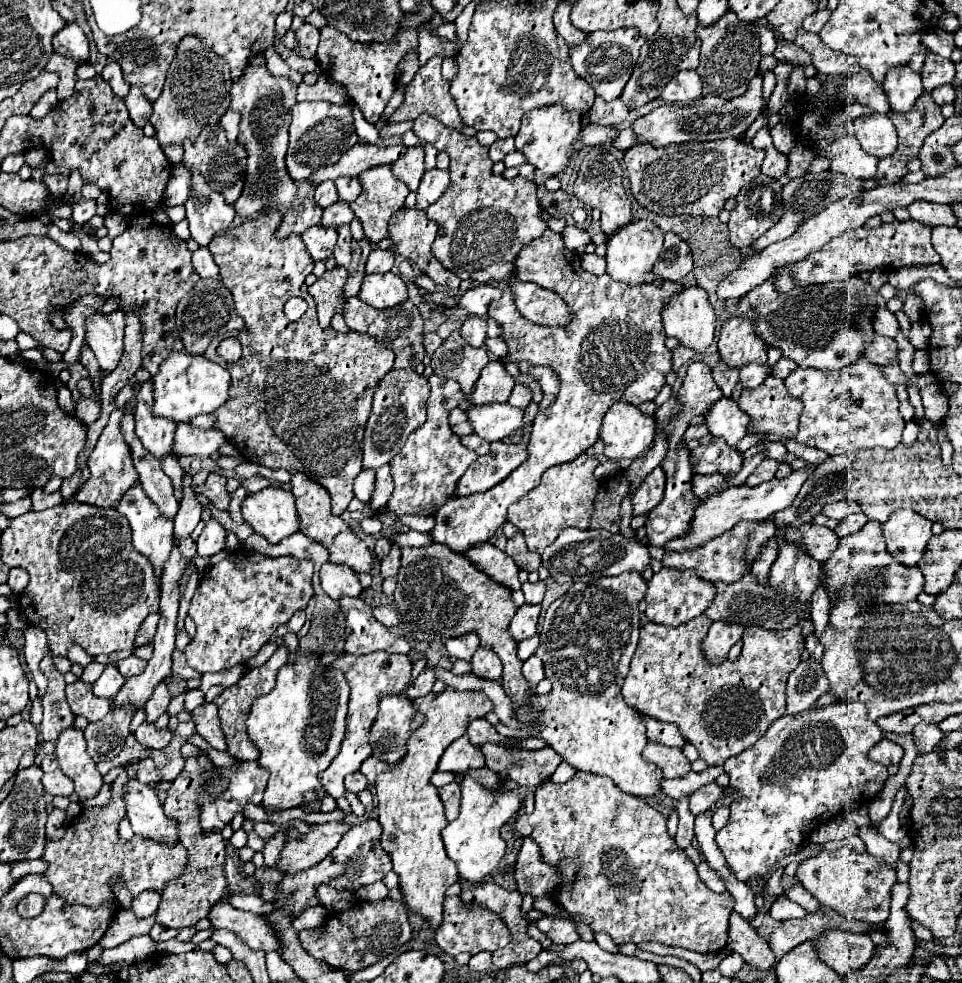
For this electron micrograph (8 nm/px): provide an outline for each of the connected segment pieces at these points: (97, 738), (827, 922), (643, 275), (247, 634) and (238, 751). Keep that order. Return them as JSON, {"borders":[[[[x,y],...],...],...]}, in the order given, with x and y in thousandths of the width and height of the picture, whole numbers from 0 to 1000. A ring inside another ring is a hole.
{"borders":[[[[124,717],[117,719],[105,733],[93,736],[88,742],[90,766],[93,770],[103,774],[115,774],[130,760],[130,752],[136,746],[134,738],[140,727],[140,717]]],[[[851,923],[847,929],[839,931],[837,935],[816,937],[808,945],[804,945],[799,961],[804,967],[808,967],[808,978],[810,978],[812,972],[816,972],[818,967],[822,967],[824,963],[828,963],[835,957],[847,955],[851,949],[856,949],[860,945],[878,945],[878,947],[883,945],[883,947],[899,949],[901,945],[910,945],[910,943],[901,943],[893,937],[885,939],[878,933],[874,933],[870,927],[866,927],[862,923]]],[[[660,225],[654,227],[650,233],[639,237],[631,245],[631,278],[639,286],[648,286],[654,290],[666,288],[666,286],[679,286],[677,274],[683,266],[683,259],[689,249],[689,235],[679,225]]],[[[242,561],[236,569],[217,577],[211,583],[209,595],[201,605],[196,628],[203,632],[205,646],[192,660],[194,674],[205,683],[234,683],[248,674],[257,674],[261,668],[269,664],[269,660],[280,652],[280,648],[288,642],[288,638],[296,636],[307,622],[319,620],[321,609],[325,607],[325,571],[309,569],[309,567],[275,567],[265,561]]],[[[296,655],[289,657],[288,661],[271,679],[263,679],[259,681],[251,691],[248,695],[244,695],[242,699],[234,701],[226,711],[226,719],[228,719],[228,729],[230,729],[230,742],[234,746],[234,754],[236,754],[236,766],[244,772],[255,772],[255,774],[267,774],[269,772],[269,762],[263,758],[263,754],[259,752],[257,748],[257,740],[255,740],[255,731],[261,723],[261,715],[269,709],[269,707],[275,707],[284,701],[287,694],[287,687],[290,681],[298,674],[299,660]]]]}

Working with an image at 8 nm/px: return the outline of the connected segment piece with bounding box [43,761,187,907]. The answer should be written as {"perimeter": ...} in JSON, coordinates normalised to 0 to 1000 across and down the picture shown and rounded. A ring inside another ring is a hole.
{"perimeter":[[[136,774],[130,784],[115,797],[115,815],[109,821],[86,823],[70,841],[70,847],[63,856],[51,856],[45,876],[51,878],[47,892],[55,900],[55,906],[65,913],[72,921],[90,921],[101,923],[111,915],[117,915],[113,894],[117,890],[128,890],[132,904],[142,913],[147,906],[161,904],[167,908],[172,898],[184,892],[192,880],[192,862],[184,858],[184,864],[174,864],[174,860],[163,860],[149,851],[138,851],[134,856],[124,854],[122,841],[130,831],[130,799],[142,790],[142,774]]]}

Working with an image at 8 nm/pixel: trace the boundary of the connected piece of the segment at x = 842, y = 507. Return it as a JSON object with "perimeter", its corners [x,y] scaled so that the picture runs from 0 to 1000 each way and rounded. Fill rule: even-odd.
{"perimeter":[[[876,508],[876,510],[870,510],[870,512],[864,512],[864,514],[858,514],[856,516],[856,524],[862,526],[862,528],[868,528],[868,530],[876,530],[878,526],[883,526],[885,522],[893,522],[895,516],[891,514],[891,510],[887,508]]]}

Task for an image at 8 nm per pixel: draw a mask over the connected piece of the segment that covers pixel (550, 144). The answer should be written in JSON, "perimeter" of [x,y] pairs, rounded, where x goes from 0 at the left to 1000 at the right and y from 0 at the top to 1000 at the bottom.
{"perimeter":[[[567,107],[560,111],[554,111],[546,115],[542,121],[542,131],[535,139],[535,148],[546,148],[544,156],[548,158],[550,166],[564,174],[567,178],[575,180],[581,178],[589,168],[591,168],[591,154],[596,150],[596,143],[600,141],[604,131],[604,115],[602,113],[591,113],[585,107]]]}

